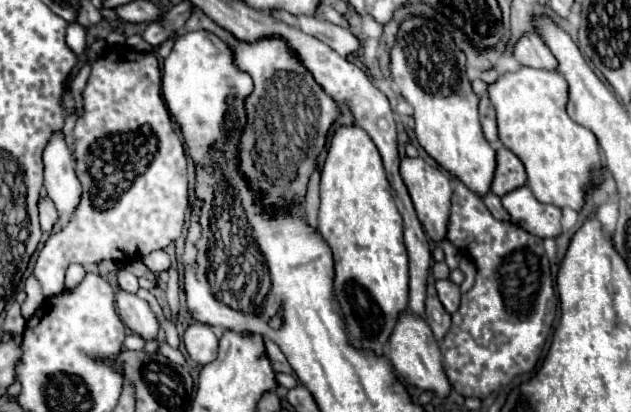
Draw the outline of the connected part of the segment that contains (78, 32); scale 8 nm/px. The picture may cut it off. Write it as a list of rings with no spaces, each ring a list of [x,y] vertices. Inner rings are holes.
[[[78,22],[68,26],[68,30],[66,30],[66,44],[76,54],[82,54],[86,50],[86,30]]]

